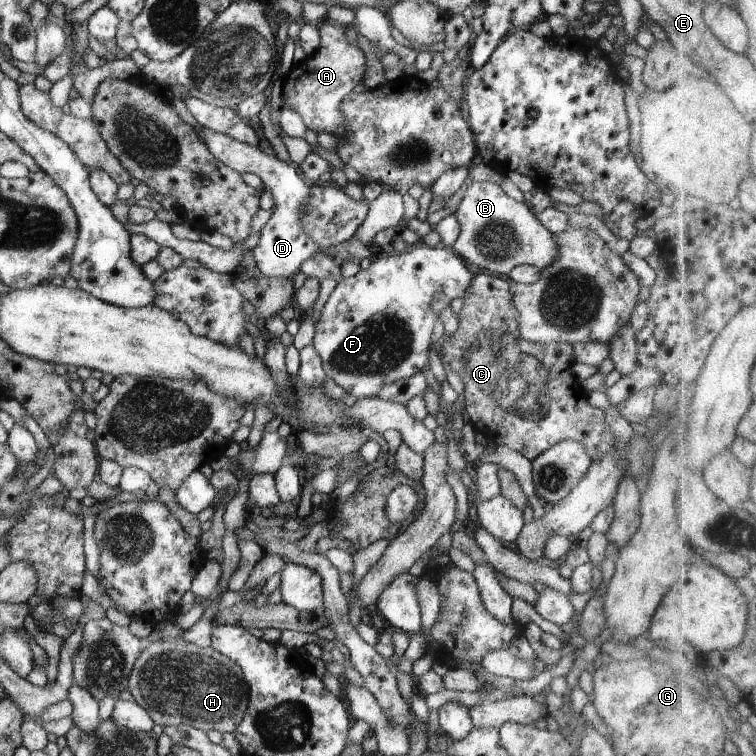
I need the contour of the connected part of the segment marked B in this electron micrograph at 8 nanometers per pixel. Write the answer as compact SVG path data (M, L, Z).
M473 182L468 186L465 194L458 197L459 208L455 216L461 228L460 235L454 245L451 247L455 254L458 254L463 260L472 262L474 266L500 274L508 275L512 268L519 265L529 265L542 271L547 268L558 255L557 245L553 235L538 221L537 216L532 213L526 202L517 202L509 198L498 184L490 182Z

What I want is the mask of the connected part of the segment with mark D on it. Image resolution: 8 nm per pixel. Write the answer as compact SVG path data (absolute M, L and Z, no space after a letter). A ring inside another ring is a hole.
M207 129L202 132L197 131L197 133L217 160L240 175L251 173L258 176L265 189L270 190L274 197L274 206L271 208L272 217L259 231L260 242L250 251L253 254L255 266L265 278L292 279L299 273L304 262L310 261L310 258L316 257L318 254L324 254L338 262L344 262L351 259L362 261L364 258L373 258L379 253L373 248L373 244L365 244L355 237L340 242L338 245L323 247L304 231L302 218L306 215L307 201L310 199L310 190L314 182L306 179L303 175L299 176L294 166L283 162L274 154L266 154L260 150L259 146L237 142L224 134Z

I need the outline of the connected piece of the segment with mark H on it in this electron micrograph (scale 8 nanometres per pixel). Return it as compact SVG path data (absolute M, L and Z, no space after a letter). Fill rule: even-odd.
M182 638L153 641L148 648L144 648L130 672L127 690L132 693L133 700L148 712L155 724L172 727L187 723L204 733L210 730L222 734L234 733L249 706L249 685L238 664L211 647L198 647L193 643L186 643Z

